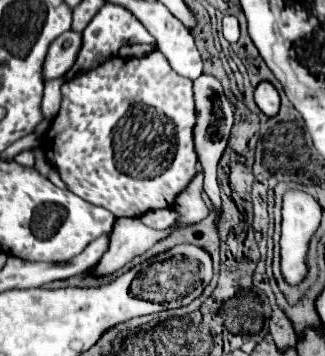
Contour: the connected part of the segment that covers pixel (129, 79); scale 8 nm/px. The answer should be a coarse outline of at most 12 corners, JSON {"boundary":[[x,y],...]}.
{"boundary":[[160,52],[62,86],[42,138],[116,218],[196,176],[192,82]]}

